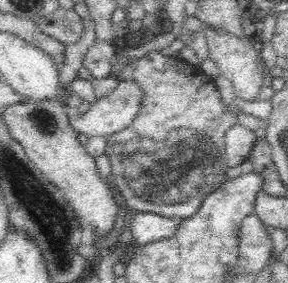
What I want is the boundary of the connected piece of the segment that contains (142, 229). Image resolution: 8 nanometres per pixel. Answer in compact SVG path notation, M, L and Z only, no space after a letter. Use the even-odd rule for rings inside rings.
M132 211L132 213L134 215L130 217L128 227L136 245L168 237L170 233L174 233L180 221L178 217L162 217L158 213L148 213L148 211Z

